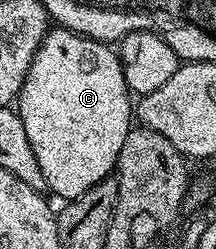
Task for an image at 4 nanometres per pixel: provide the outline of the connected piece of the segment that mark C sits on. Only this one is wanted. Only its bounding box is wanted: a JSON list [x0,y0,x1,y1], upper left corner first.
[17,26,133,201]

